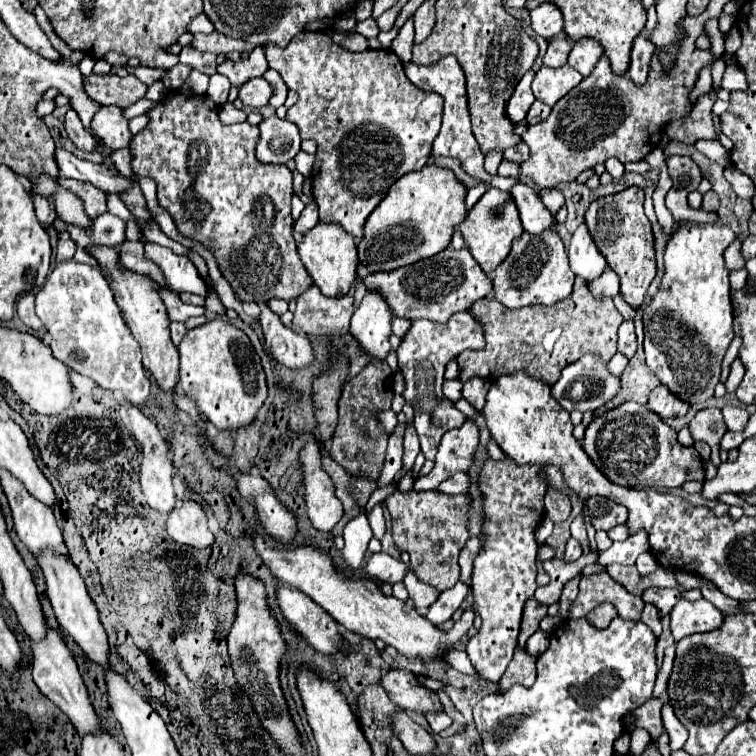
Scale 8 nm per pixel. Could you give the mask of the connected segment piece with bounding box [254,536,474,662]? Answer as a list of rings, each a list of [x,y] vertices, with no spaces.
[[[256,536],[254,542],[256,542],[256,550],[258,550],[260,558],[264,560],[264,564],[270,566],[272,574],[282,584],[288,584],[288,586],[304,592],[306,596],[310,596],[346,630],[358,632],[360,636],[370,638],[370,640],[380,638],[388,646],[394,646],[406,658],[442,662],[442,656],[460,642],[460,638],[468,632],[468,628],[474,622],[474,610],[470,608],[470,610],[464,610],[462,618],[448,632],[444,632],[438,626],[434,626],[432,622],[428,622],[424,616],[420,616],[412,604],[406,604],[394,596],[390,596],[390,598],[384,596],[374,580],[370,580],[370,578],[354,580],[354,578],[348,578],[348,576],[336,572],[330,556],[326,552],[322,552],[320,548],[302,546],[302,548],[286,550],[280,554],[280,552],[268,548],[260,536]]]

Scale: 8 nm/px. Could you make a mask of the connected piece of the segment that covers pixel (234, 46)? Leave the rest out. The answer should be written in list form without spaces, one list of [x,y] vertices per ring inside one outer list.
[[[194,34],[194,44],[200,52],[212,52],[212,54],[230,54],[230,52],[246,52],[248,44],[232,38],[224,38],[224,34]]]

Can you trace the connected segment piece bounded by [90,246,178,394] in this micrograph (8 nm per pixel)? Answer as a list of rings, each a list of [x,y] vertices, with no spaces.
[[[92,246],[90,254],[104,266],[106,270],[106,280],[110,282],[110,288],[114,292],[114,298],[120,306],[120,310],[124,312],[124,320],[132,332],[132,336],[138,340],[140,348],[142,348],[142,356],[144,356],[144,368],[154,376],[156,384],[160,390],[170,392],[176,388],[178,384],[178,350],[170,340],[170,320],[166,314],[166,306],[160,300],[154,282],[144,276],[144,274],[136,274],[136,272],[118,272],[116,262],[118,262],[118,248],[108,248],[108,246]]]

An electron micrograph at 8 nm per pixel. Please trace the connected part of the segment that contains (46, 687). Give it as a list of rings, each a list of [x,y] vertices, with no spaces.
[[[48,630],[46,640],[42,642],[32,642],[32,650],[34,650],[34,660],[32,660],[32,678],[36,682],[36,686],[70,718],[70,722],[74,724],[74,728],[78,730],[80,736],[92,734],[96,730],[100,730],[100,718],[94,712],[94,706],[88,698],[88,690],[86,684],[78,672],[78,666],[70,654],[70,650],[66,648],[66,644],[62,642],[62,638],[54,632]]]

